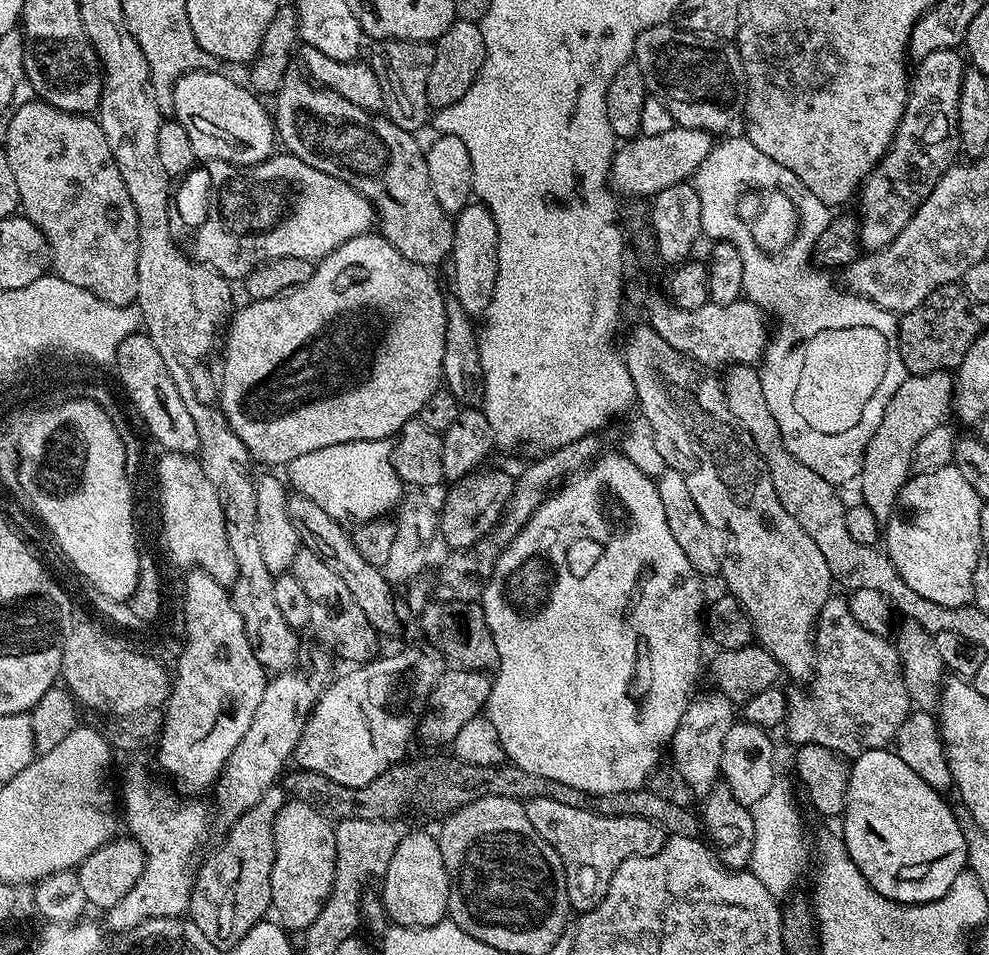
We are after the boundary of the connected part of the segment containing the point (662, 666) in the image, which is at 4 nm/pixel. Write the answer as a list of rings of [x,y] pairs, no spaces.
[[[623,451],[597,455],[587,467],[567,477],[555,491],[545,496],[519,532],[499,551],[500,557],[491,565],[478,603],[486,614],[490,634],[494,634],[494,646],[498,646],[500,662],[492,681],[486,715],[490,722],[494,722],[494,730],[498,730],[505,757],[515,767],[530,774],[562,782],[562,786],[574,786],[574,790],[586,790],[592,796],[622,794],[622,790],[645,787],[648,777],[661,763],[660,755],[663,752],[665,755],[671,745],[674,730],[678,730],[678,722],[682,722],[682,714],[693,699],[692,687],[700,676],[701,616],[706,604],[700,573],[690,566],[690,558],[682,554],[682,546],[678,546],[674,534],[670,534],[655,479],[642,474],[642,470],[634,466]]]

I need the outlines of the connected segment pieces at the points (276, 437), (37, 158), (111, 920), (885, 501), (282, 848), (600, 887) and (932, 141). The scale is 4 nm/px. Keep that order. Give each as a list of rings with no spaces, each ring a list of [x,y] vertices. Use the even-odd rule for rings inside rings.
[[[369,230],[361,232],[360,235],[354,238],[344,240],[340,246],[329,253],[328,256],[321,259],[319,263],[313,267],[310,278],[306,278],[306,282],[302,282],[296,288],[291,288],[288,292],[283,292],[281,296],[266,298],[265,300],[252,300],[248,302],[245,308],[237,307],[235,311],[231,313],[230,319],[226,324],[226,331],[222,336],[222,348],[224,344],[224,377],[220,380],[220,401],[218,401],[218,407],[220,411],[224,413],[226,422],[234,430],[234,434],[238,434],[238,438],[242,438],[246,450],[250,453],[253,461],[255,461],[257,465],[280,464],[280,466],[286,466],[294,458],[302,458],[302,454],[310,454],[310,450],[322,450],[322,446],[338,446],[338,442],[387,440],[395,437],[400,428],[406,426],[406,422],[410,422],[419,417],[422,406],[426,406],[426,401],[430,398],[430,394],[434,394],[437,388],[441,387],[444,379],[443,354],[446,353],[446,296],[440,293],[440,288],[436,285],[436,280],[431,276],[432,274],[433,273],[429,271],[429,269],[424,268],[421,264],[410,262],[410,258],[402,258],[402,254],[398,254],[398,250],[394,250],[394,246],[390,246],[390,242],[383,234],[377,234],[375,231]]]
[[[32,98],[29,104],[18,108],[7,117],[8,129],[4,132],[2,151],[6,154],[6,162],[10,162],[14,182],[18,182],[22,215],[30,222],[34,222],[34,226],[38,226],[38,230],[42,230],[42,234],[46,234],[46,242],[52,251],[51,271],[74,286],[82,286],[82,290],[90,290],[90,294],[102,298],[108,304],[119,308],[127,304],[134,304],[138,294],[138,214],[134,210],[134,202],[130,202],[130,194],[126,194],[126,182],[122,182],[122,174],[118,174],[114,154],[110,154],[110,142],[106,142],[106,134],[102,134],[99,119],[79,112],[63,112],[39,98]]]
[[[132,768],[124,776],[122,820],[128,823],[127,835],[142,846],[144,869],[134,890],[118,906],[107,909],[109,929],[127,930],[154,918],[180,918],[188,911],[196,851],[208,836],[208,812],[199,799],[169,792],[144,768]]]
[[[948,370],[927,372],[917,376],[905,375],[902,386],[894,390],[894,398],[890,398],[886,414],[882,414],[882,422],[878,422],[878,430],[874,430],[866,446],[858,477],[859,499],[874,513],[874,518],[887,522],[892,516],[896,495],[900,493],[909,476],[913,475],[914,446],[918,446],[918,441],[925,434],[930,434],[934,426],[943,424],[949,419],[953,391],[954,376]]]
[[[290,800],[276,816],[275,864],[271,867],[271,900],[273,913],[278,914],[277,921],[287,931],[303,932],[310,927],[333,888],[334,866],[337,858],[336,831],[333,823],[319,809],[304,801]]]
[[[534,798],[524,804],[524,809],[530,826],[534,826],[543,840],[554,846],[558,858],[562,858],[568,907],[576,914],[594,910],[598,902],[602,902],[614,870],[618,870],[626,858],[658,854],[666,839],[666,833],[654,822],[646,822],[646,818],[599,816],[554,802],[554,798]]]
[[[950,48],[931,52],[911,73],[906,110],[898,122],[898,130],[886,154],[858,189],[860,242],[867,251],[877,252],[894,242],[906,230],[906,222],[914,218],[918,206],[930,198],[938,180],[954,164],[954,144],[948,139],[954,136],[960,87],[966,71],[965,61],[962,56],[960,61],[959,55],[959,51]]]

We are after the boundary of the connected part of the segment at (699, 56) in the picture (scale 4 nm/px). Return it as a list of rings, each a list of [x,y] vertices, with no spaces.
[[[665,22],[643,28],[632,55],[649,93],[670,110],[677,125],[717,134],[737,123],[744,102],[744,67],[735,43]]]

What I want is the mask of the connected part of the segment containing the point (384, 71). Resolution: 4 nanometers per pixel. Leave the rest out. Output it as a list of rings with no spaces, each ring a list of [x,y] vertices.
[[[381,40],[375,47],[370,63],[374,74],[378,74],[378,86],[382,86],[383,115],[402,130],[419,133],[419,128],[430,120],[426,78],[430,78],[430,66],[434,66],[435,43],[427,40]]]

